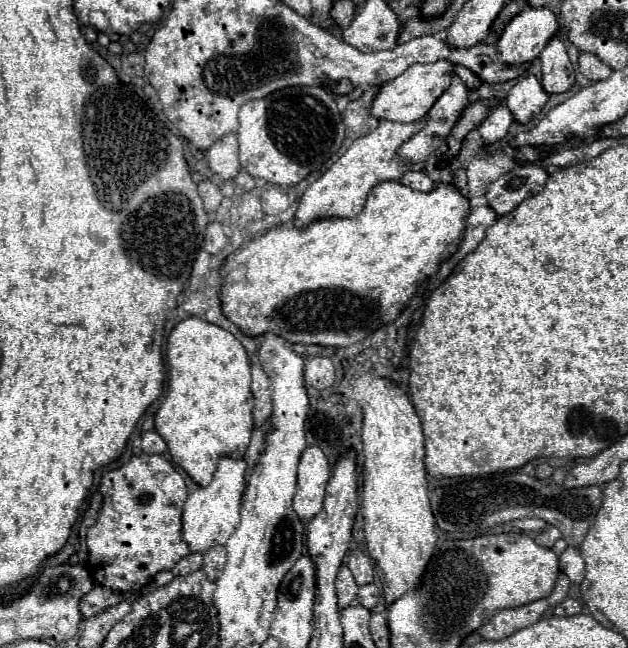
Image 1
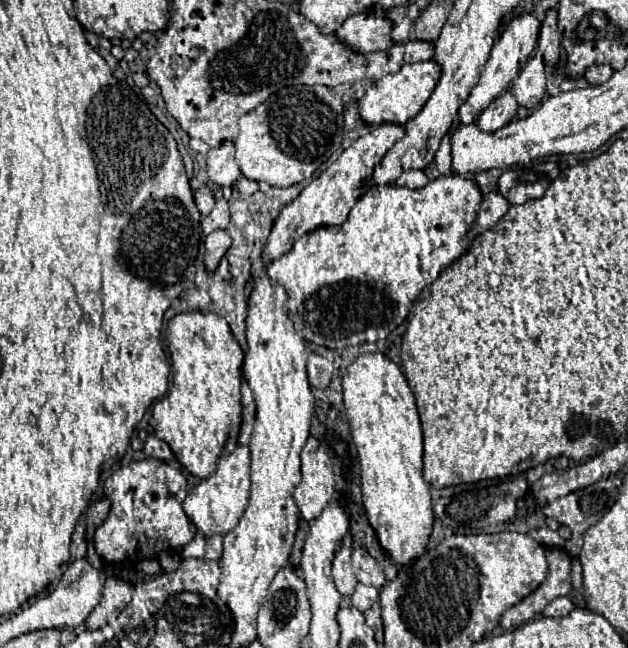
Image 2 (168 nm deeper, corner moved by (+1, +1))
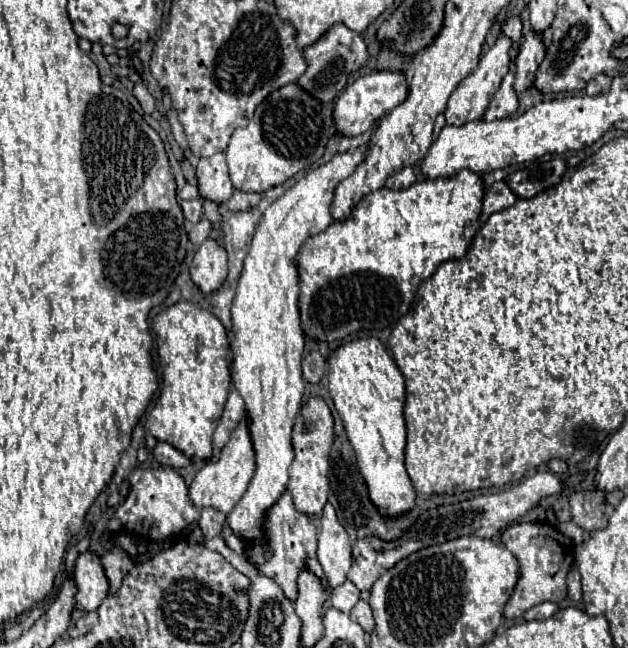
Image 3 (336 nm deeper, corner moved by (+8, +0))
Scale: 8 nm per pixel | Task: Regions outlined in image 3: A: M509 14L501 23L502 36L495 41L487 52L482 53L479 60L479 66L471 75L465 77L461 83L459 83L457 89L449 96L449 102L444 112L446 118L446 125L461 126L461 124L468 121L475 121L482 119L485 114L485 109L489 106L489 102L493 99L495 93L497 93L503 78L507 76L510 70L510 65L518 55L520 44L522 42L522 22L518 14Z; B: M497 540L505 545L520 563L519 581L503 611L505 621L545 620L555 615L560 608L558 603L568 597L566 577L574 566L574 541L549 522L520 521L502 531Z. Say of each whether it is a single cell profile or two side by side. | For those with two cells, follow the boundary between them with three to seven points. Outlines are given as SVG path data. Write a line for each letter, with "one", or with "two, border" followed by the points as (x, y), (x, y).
A: two, border (502, 36), (507, 36), (512, 42), (509, 49), (512, 61)
B: two, border (557, 604), (550, 600), (539, 602), (531, 606), (522, 615), (523, 619)

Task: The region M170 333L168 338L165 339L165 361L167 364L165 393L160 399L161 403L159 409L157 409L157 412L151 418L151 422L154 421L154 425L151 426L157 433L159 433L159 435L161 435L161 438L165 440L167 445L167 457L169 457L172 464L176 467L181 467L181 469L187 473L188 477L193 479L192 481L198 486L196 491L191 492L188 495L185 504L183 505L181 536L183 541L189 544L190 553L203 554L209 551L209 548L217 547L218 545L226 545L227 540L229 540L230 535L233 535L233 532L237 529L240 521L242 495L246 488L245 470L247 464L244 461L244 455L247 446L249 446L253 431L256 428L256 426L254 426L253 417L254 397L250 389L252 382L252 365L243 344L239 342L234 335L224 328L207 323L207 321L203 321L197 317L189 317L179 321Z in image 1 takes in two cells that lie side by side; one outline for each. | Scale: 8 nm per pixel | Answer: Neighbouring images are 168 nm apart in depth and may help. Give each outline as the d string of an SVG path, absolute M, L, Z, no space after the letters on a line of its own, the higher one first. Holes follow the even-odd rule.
M189 317L179 321L170 333L168 338L165 339L165 361L167 364L165 393L160 399L161 403L159 409L157 409L157 412L151 418L151 422L154 421L154 425L151 426L161 435L161 438L165 440L167 445L167 457L169 457L172 464L176 467L181 467L181 469L187 473L188 477L193 479L192 481L194 481L197 486L205 487L206 484L209 484L210 480L213 479L217 464L223 457L230 457L231 459L238 460L244 458L247 446L249 446L253 431L256 428L256 426L254 426L253 417L254 397L250 389L252 382L252 365L243 344L239 342L234 335L224 328L207 323L207 321L203 321L197 317Z
M223 457L217 464L215 475L205 487L198 486L198 489L191 492L182 508L182 529L183 541L189 544L190 553L203 554L209 548L224 546L233 535L240 521L240 508L242 495L246 488L245 470L247 464L244 458L231 459Z

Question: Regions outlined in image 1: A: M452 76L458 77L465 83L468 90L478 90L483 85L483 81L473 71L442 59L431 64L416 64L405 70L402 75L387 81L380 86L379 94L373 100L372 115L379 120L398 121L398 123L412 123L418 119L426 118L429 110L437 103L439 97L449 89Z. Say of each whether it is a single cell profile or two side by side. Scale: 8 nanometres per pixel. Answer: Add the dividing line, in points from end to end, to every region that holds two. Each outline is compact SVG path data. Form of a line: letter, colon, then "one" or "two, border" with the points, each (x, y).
A: one

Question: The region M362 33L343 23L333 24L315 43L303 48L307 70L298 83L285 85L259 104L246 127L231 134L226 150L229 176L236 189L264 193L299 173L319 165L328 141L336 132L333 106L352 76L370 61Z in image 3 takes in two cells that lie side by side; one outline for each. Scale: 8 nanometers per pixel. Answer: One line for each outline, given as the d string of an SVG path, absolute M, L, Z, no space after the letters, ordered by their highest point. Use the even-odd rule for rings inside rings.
M343 23L333 24L315 43L303 48L307 70L299 78L299 86L325 104L334 104L345 90L352 76L361 73L361 67L370 61L367 43L362 33L353 31Z
M298 83L285 85L259 104L246 127L231 134L226 150L229 176L236 189L264 193L283 185L299 173L319 165L328 141L336 132L334 104L325 104L313 97Z

